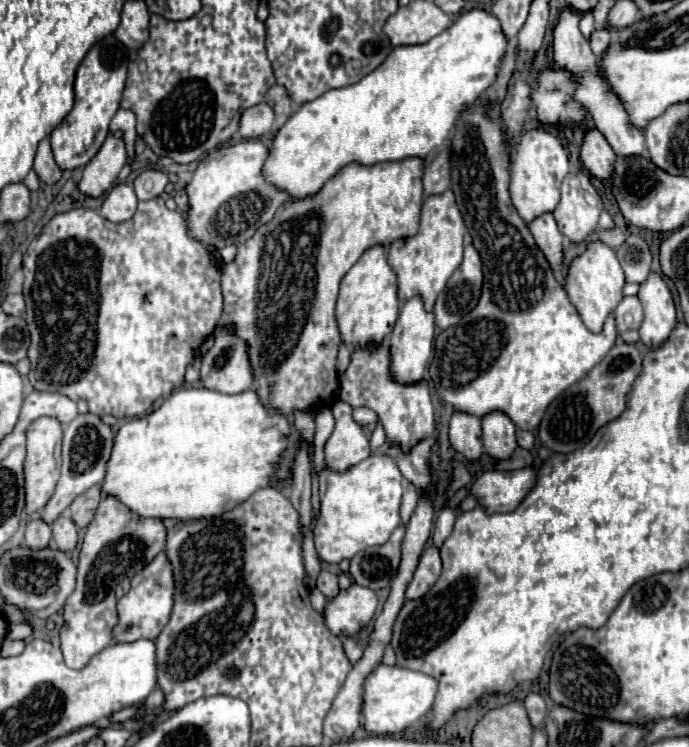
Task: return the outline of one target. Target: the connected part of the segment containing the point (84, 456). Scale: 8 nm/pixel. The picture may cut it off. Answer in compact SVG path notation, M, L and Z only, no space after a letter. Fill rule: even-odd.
M79 414L67 428L63 434L63 468L61 468L61 480L57 484L57 490L53 494L53 498L49 500L49 504L45 506L41 518L45 522L53 522L61 512L67 510L67 506L81 496L83 492L87 492L91 486L101 484L105 480L105 466L111 458L111 450L115 444L115 432L111 426L107 426L101 416L97 414Z

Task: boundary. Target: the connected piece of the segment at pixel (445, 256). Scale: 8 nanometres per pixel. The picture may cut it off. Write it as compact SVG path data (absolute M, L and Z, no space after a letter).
M445 190L443 194L433 194L425 198L419 232L411 238L395 240L389 246L389 264L399 278L399 300L409 300L409 296L421 296L425 300L425 308L433 308L437 294L445 288L449 276L463 260L465 230L467 228L457 208L453 190Z

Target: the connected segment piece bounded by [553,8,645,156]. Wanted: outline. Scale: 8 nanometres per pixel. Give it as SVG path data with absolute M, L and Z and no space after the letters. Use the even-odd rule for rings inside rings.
M567 8L559 14L559 24L553 30L553 50L555 50L555 64L557 64L555 68L567 70L573 76L573 80L577 84L575 98L589 110L597 130L607 138L613 152L619 156L643 154L645 152L645 134L641 132L641 128L637 128L629 120L629 114L627 114L623 102L619 100L617 94L611 92L609 84L605 82L605 74L599 68L599 62L597 62L595 54L591 52L589 42L579 32L579 14L575 10Z

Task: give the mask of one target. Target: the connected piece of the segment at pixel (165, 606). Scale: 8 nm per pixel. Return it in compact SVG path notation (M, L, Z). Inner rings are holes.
M159 552L151 564L147 564L137 576L131 578L131 590L117 602L119 624L113 630L115 642L133 642L139 638L155 640L159 632L165 628L173 608L173 594L175 594L175 578L173 566L165 552Z

